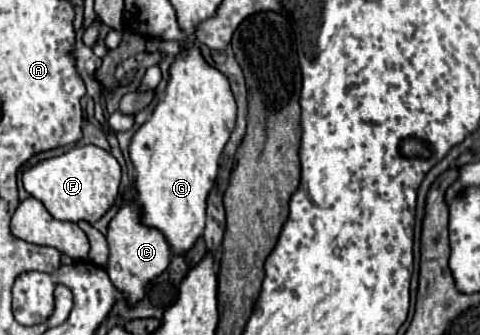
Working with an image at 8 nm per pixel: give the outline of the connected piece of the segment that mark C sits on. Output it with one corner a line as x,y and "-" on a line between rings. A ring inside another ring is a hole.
130,190
124,196
124,204
120,212
114,216
114,220
110,222
108,234
106,234
108,246
110,246
110,260
108,260
106,272
112,284
118,288
118,292
126,294
126,302
130,306
142,300
146,282
152,282
156,276
160,276
168,268
168,262
170,262
168,242
164,240
164,236
160,236
156,228
148,228
140,224
140,210
136,208
136,204
132,204
132,192
134,190
-
118,266
120,266
120,272
118,272

